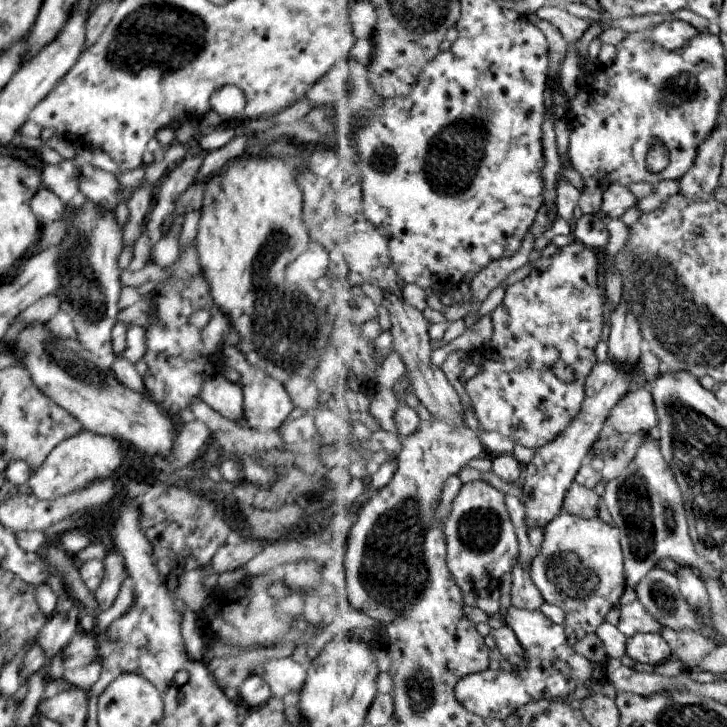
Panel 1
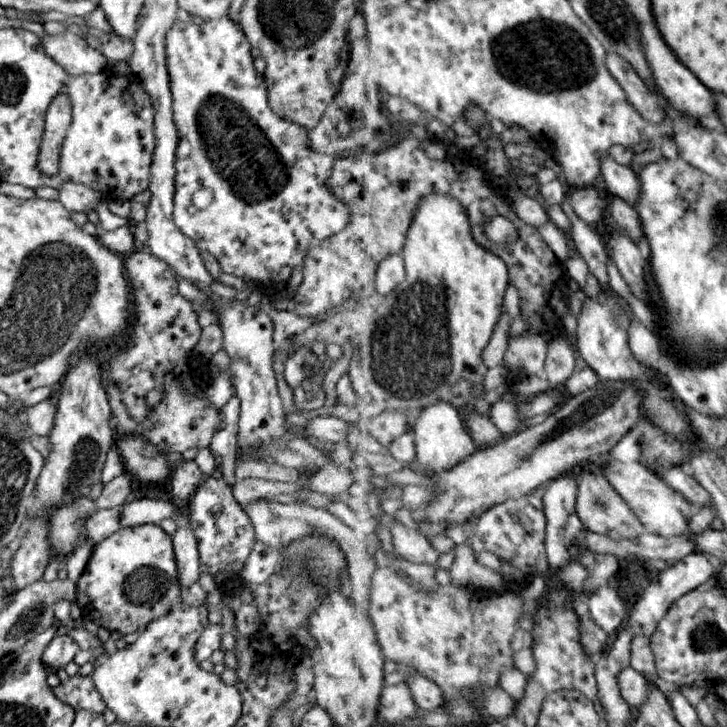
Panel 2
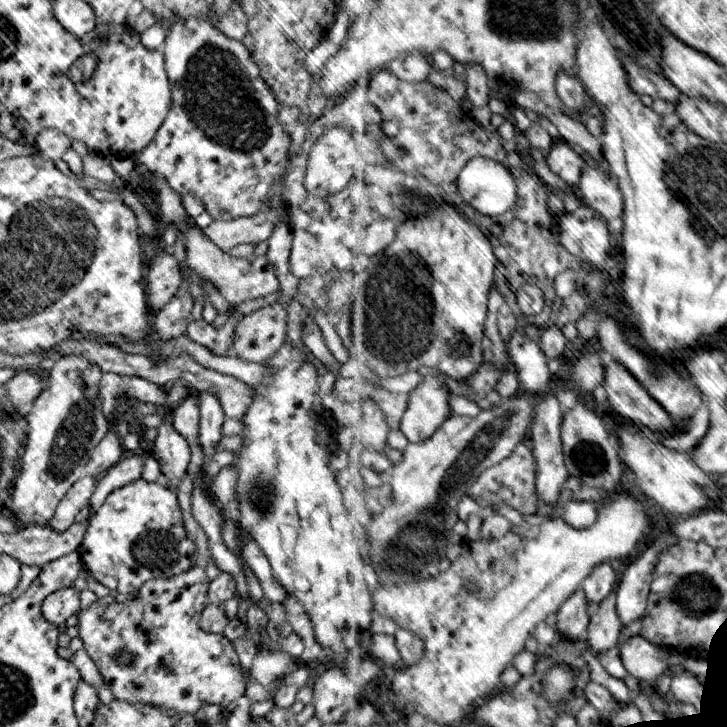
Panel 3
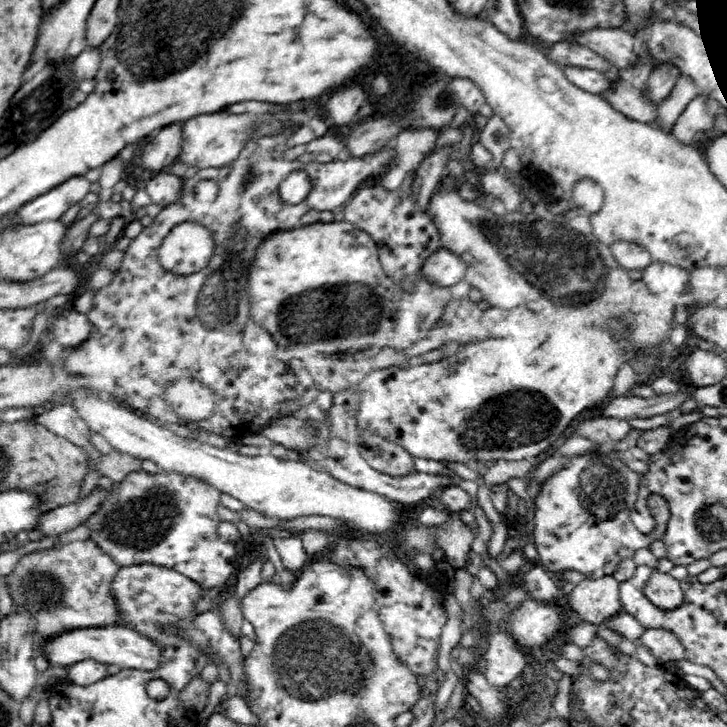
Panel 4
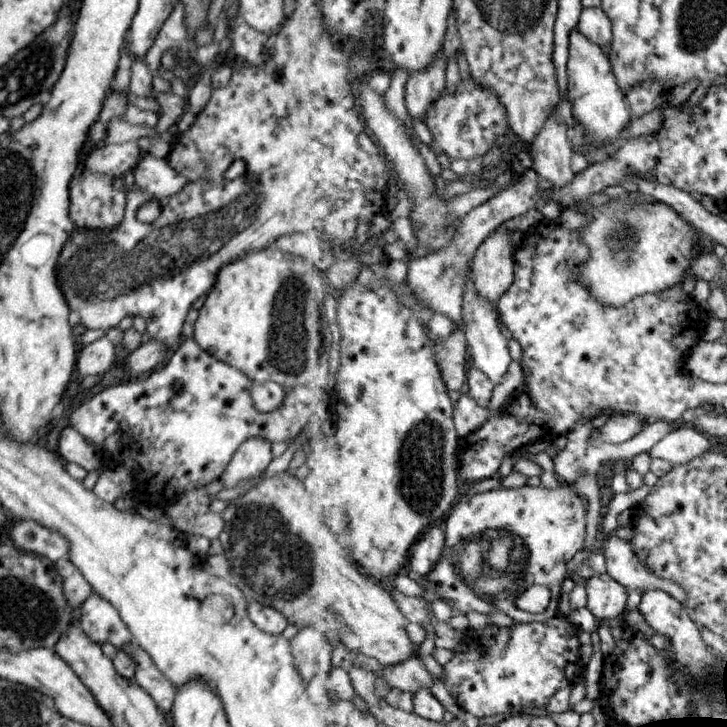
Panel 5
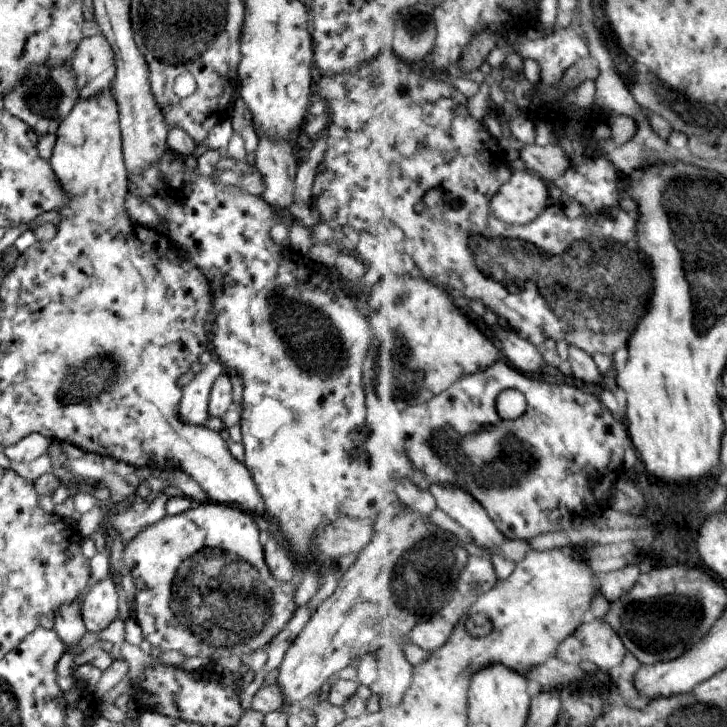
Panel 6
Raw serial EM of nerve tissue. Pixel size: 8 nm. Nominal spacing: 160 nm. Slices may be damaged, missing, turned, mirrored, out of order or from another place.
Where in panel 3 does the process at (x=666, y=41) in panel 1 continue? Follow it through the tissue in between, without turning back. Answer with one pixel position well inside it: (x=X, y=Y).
(x=73, y=14)

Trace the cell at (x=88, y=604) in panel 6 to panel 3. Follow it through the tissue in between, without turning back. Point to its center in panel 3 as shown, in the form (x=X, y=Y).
(x=59, y=606)

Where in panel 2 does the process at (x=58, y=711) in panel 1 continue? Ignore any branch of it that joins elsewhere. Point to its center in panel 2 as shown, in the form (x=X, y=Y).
(x=620, y=717)

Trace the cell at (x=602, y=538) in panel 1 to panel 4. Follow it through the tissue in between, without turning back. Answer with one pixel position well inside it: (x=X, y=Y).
(x=582, y=519)

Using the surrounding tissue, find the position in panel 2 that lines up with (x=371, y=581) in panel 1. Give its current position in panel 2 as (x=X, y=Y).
(x=329, y=596)

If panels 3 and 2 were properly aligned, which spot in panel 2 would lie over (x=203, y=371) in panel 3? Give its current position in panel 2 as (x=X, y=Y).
(x=209, y=411)

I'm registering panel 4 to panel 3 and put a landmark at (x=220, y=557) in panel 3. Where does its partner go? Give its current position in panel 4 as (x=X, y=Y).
(x=598, y=445)

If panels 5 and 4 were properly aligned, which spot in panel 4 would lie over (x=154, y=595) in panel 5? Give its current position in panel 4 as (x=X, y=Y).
(x=584, y=145)

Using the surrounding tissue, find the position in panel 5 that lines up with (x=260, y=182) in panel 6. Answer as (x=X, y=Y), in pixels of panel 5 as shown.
(x=434, y=158)

